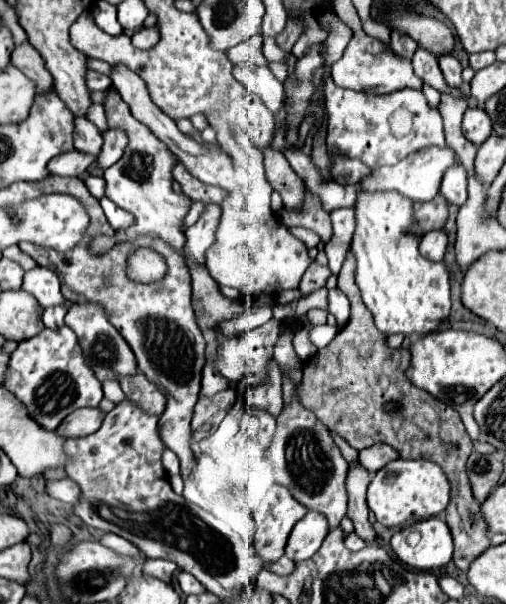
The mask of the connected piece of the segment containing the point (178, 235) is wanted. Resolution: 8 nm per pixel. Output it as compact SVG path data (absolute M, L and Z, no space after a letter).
M114 87L106 89L104 111L108 129L120 129L128 137L124 155L104 171L106 197L136 217L136 223L130 229L116 233L116 241L132 241L136 235L150 235L164 239L176 251L180 251L186 243L182 215L186 215L188 205L192 201L182 193L180 195L174 193L172 189L172 167L178 163L176 155L166 147L166 143L156 139L156 135L152 135L146 125L138 123L132 117L128 105L122 101L122 97Z

